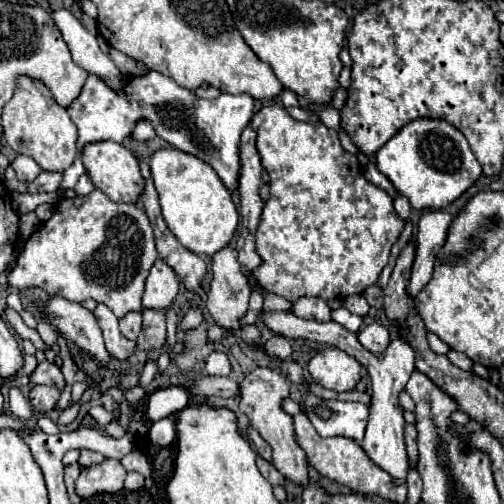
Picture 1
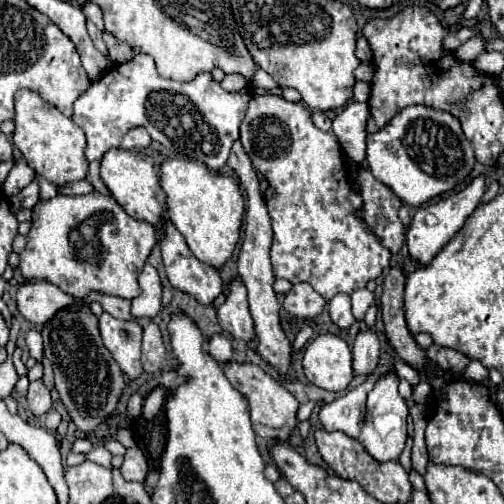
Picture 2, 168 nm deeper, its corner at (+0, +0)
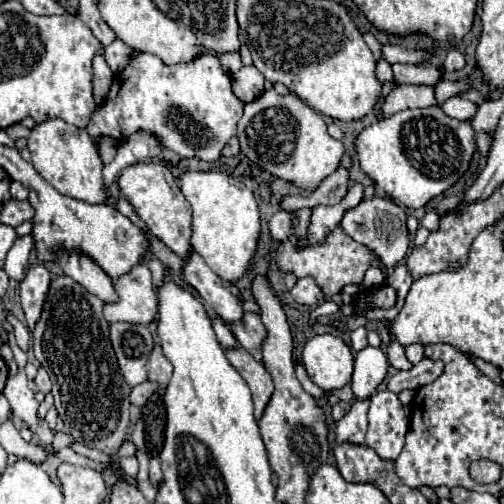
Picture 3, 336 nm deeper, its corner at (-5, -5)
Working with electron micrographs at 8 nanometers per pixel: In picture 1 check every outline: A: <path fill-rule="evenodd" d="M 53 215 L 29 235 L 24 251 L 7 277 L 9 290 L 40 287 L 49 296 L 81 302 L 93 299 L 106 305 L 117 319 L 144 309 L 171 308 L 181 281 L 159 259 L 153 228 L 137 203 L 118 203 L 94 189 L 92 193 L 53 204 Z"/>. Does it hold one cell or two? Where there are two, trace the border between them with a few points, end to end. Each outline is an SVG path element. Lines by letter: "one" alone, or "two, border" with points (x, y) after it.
A: two, border (158, 257), (151, 265), (145, 279), (141, 297), (141, 304), (145, 308)

